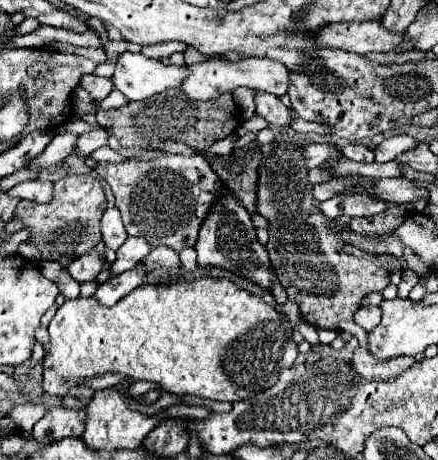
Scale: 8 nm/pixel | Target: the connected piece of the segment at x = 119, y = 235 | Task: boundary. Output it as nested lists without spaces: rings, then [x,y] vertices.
[[[110,206],[110,208],[104,212],[100,232],[102,232],[102,240],[104,240],[106,248],[118,250],[118,248],[124,244],[124,240],[126,240],[128,236],[126,236],[122,218],[120,218],[120,214],[118,214],[118,208]]]

